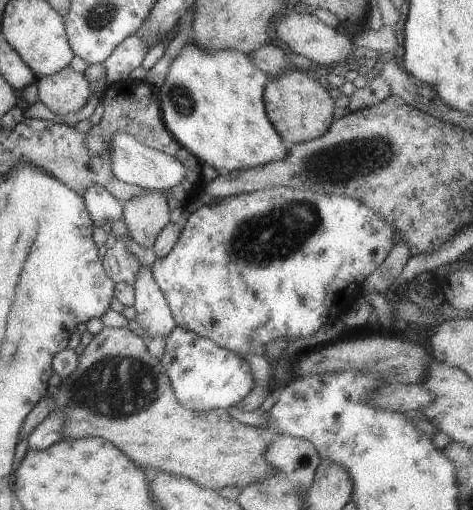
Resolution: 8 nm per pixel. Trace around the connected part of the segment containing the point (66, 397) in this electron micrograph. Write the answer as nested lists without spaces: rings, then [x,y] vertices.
[[[102,326],[85,345],[78,356],[76,369],[62,381],[58,389],[47,387],[55,401],[55,409],[65,415],[62,438],[98,438],[109,441],[143,470],[166,472],[188,478],[205,488],[219,490],[224,486],[241,489],[260,481],[273,472],[264,459],[264,452],[271,441],[268,429],[244,425],[226,411],[226,406],[211,410],[189,410],[176,399],[170,378],[161,361],[146,348],[146,340],[126,326]]]

